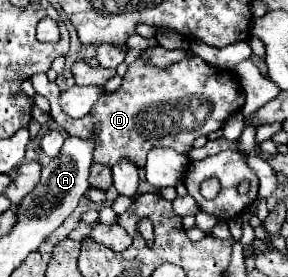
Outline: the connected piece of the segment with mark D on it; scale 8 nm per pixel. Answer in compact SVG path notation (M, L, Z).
M197 56L183 58L165 70L135 60L123 78L123 86L105 94L93 110L79 120L69 118L61 110L61 92L55 82L49 82L45 74L33 74L29 80L37 94L51 102L51 116L61 128L77 138L97 138L93 160L105 166L113 166L121 158L129 158L133 164L145 166L147 152L157 146L167 146L187 154L193 148L195 138L223 128L227 118L245 104L237 78L231 72L205 64Z

